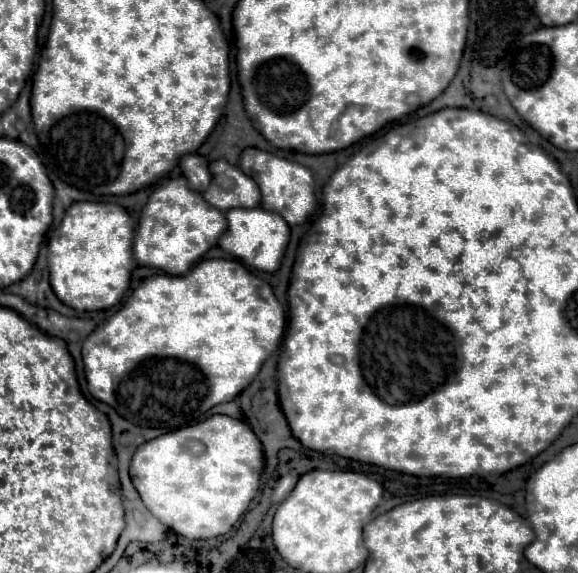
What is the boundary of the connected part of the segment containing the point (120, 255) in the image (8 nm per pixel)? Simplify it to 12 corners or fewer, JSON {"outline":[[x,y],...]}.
{"outline":[[73,203],[47,234],[55,295],[109,309],[130,287],[135,223]]}

